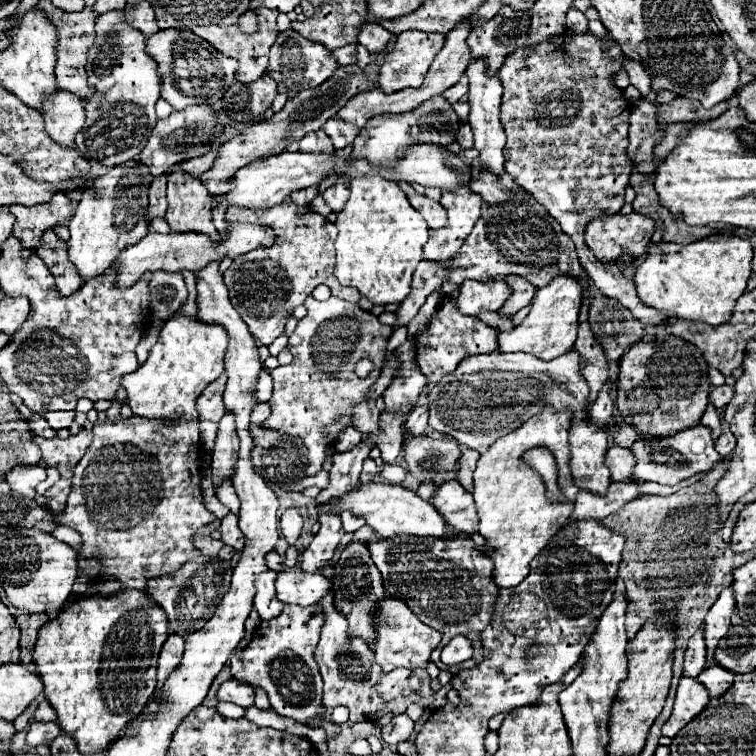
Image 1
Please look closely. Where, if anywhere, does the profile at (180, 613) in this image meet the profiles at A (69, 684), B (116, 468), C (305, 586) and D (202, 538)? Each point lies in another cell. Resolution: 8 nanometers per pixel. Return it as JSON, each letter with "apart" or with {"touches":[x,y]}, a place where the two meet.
{"A":{"touches":[161,609]},"B":{"touches":[169,573]},"C":"apart","D":{"touches":[208,555]}}

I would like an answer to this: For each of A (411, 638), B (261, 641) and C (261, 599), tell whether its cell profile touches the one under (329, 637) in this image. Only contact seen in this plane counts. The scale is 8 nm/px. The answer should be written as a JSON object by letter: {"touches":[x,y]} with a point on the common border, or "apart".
{"A":{"touches":[395,668]},"B":{"touches":[314,657]},"C":"apart"}

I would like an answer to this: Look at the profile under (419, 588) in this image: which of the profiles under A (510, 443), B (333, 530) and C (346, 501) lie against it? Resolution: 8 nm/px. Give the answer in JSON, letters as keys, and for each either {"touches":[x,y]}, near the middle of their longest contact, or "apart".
{"A":{"touches":[493,570]},"B":"apart","C":{"touches":[418,537]}}

